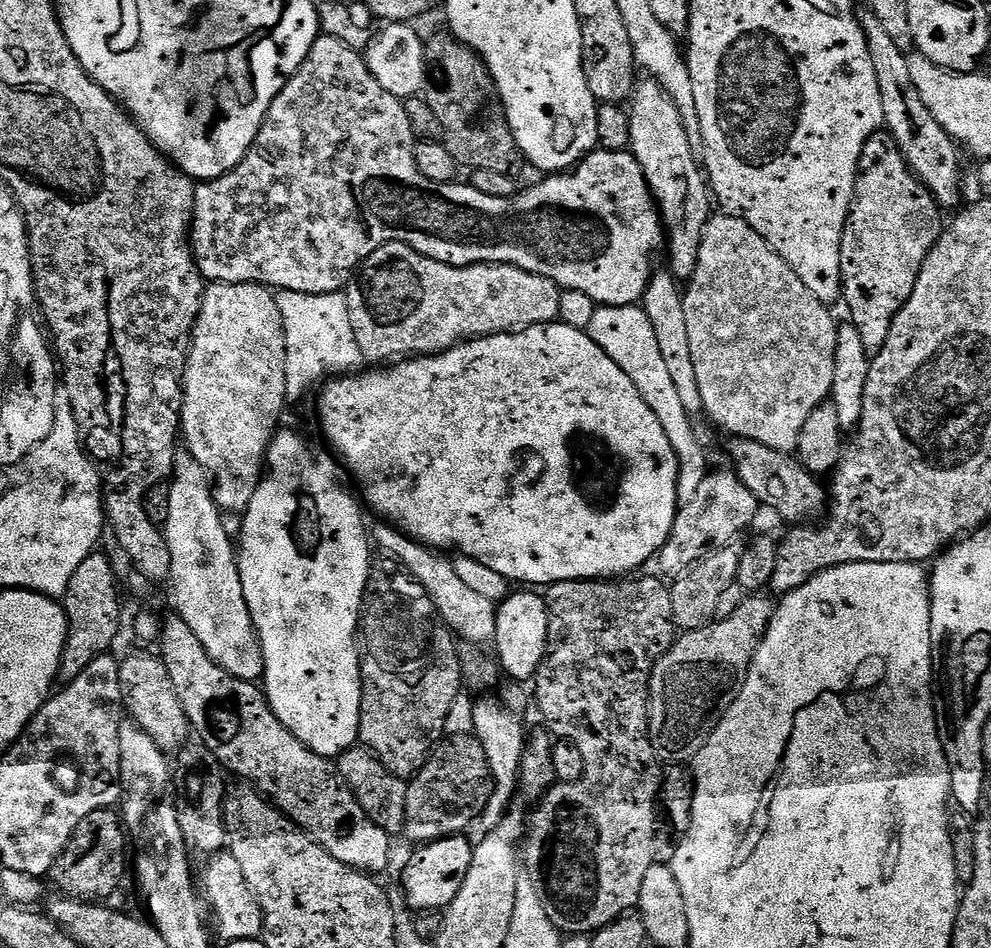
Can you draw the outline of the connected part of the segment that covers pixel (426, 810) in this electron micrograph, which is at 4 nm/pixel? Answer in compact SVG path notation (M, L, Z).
M456 738L445 743L439 750L433 751L426 765L417 776L407 781L404 790L404 805L406 818L404 832L412 840L417 840L420 846L433 844L435 840L446 840L450 836L467 833L467 828L483 814L489 811L492 802L492 775L486 754L482 750L479 740L475 738Z

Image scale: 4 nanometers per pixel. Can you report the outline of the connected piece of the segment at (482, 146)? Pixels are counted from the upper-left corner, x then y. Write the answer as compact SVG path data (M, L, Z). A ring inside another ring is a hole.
M443 34L427 41L424 56L428 60L428 82L426 85L426 103L434 112L438 120L440 136L446 150L450 150L461 169L473 168L476 172L489 172L492 176L504 176L516 168L518 149L516 139L508 125L504 113L504 105L500 102L500 95L496 84L489 76L484 63L479 56L468 51L455 36Z

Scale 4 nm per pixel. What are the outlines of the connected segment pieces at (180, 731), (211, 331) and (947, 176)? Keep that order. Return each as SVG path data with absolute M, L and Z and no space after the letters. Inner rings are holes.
M146 654L136 655L140 656L132 656L128 661L125 659L120 666L120 685L122 686L122 698L124 699L124 712L127 715L132 715L129 716L131 723L149 735L165 754L179 753L189 743L190 729L186 714L182 710L182 702L178 702L174 682L170 682L168 671L164 669L163 659L155 658L156 660L154 660L144 656Z
M254 284L243 286L216 286L205 295L196 325L192 328L192 347L188 349L188 368L184 372L184 405L180 411L180 430L182 440L186 443L186 451L198 462L198 466L208 473L212 482L212 497L216 505L225 513L242 514L248 508L250 498L254 498L254 490L260 485L262 473L266 468L268 447L272 445L278 429L281 427L280 415L284 412L284 404L289 403L286 390L286 334L284 319L280 316L281 305L272 301L273 293L267 288Z
M861 11L858 19L870 52L870 62L874 64L874 78L878 78L884 128L889 132L891 143L896 145L909 171L936 204L944 210L954 207L960 200L961 153L957 145L938 126L938 122L934 122L930 110L926 110L926 102L918 98L918 90L914 90L910 78L908 59L900 54L901 47L886 34L886 30L882 30L882 26L878 26L878 18L874 18L872 11Z

